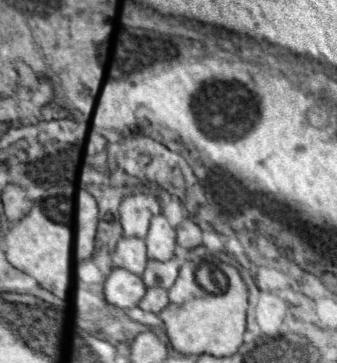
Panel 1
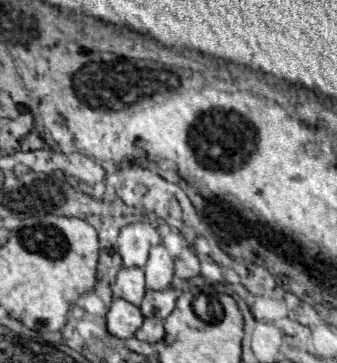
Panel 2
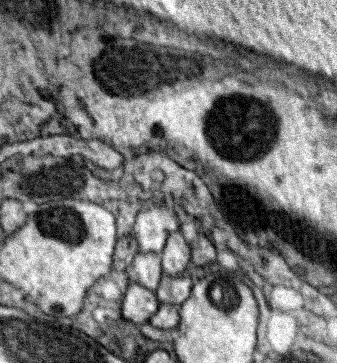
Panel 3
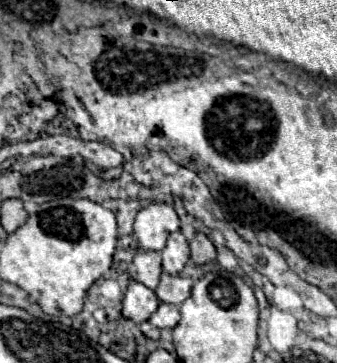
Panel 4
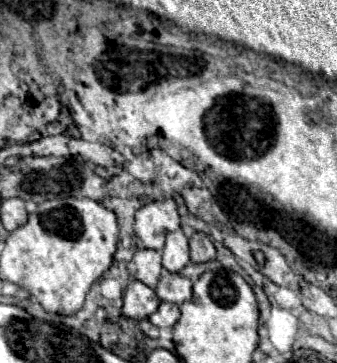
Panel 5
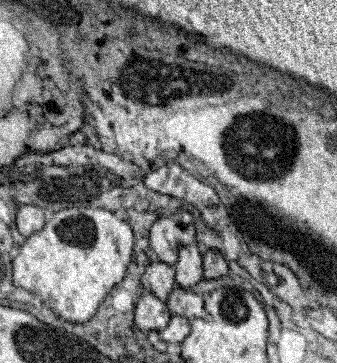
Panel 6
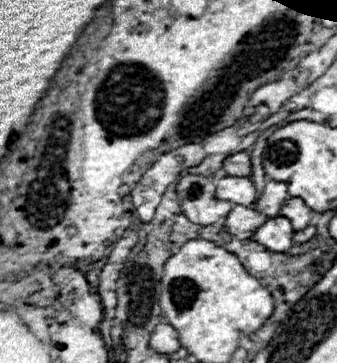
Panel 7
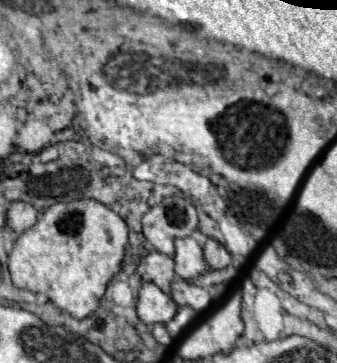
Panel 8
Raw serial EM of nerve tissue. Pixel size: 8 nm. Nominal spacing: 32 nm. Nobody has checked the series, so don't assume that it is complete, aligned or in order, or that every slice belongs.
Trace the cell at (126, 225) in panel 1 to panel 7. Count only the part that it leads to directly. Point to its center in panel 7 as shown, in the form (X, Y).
(200, 201)

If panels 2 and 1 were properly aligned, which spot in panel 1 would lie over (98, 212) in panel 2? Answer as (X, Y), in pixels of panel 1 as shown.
(99, 180)

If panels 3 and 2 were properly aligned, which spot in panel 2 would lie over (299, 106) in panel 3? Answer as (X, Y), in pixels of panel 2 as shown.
(279, 115)

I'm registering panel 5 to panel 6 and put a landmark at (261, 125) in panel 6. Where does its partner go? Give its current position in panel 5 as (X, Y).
(239, 105)

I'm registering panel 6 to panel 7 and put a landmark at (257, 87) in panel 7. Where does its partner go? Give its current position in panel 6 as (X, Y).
(293, 269)

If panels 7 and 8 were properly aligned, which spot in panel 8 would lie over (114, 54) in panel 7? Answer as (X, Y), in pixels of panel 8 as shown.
(292, 109)

